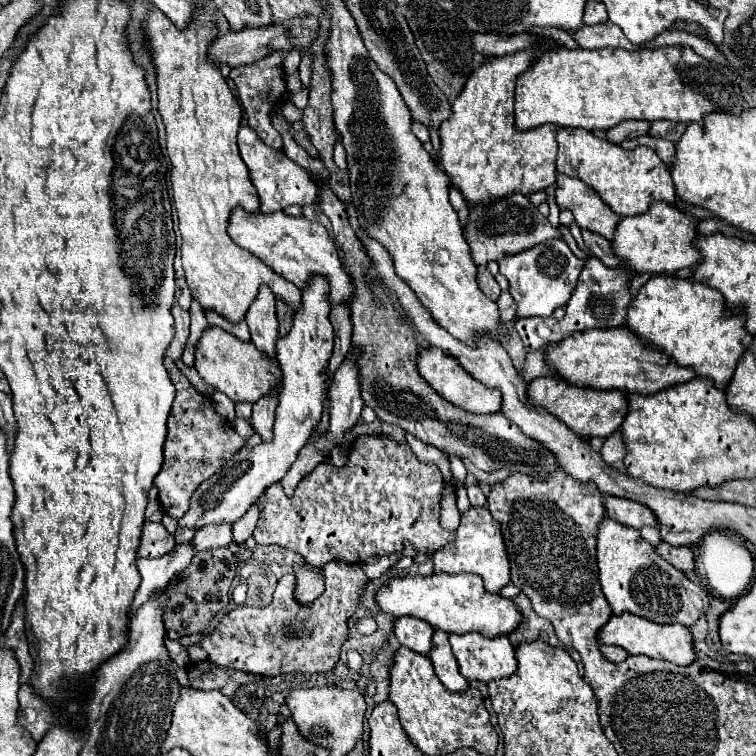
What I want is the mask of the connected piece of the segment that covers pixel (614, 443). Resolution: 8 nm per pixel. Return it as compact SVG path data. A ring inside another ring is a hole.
M613 432L611 436L605 438L605 444L601 448L601 456L603 460L613 466L615 470L623 472L623 458L625 458L627 450L625 450L625 442L623 442L623 434Z

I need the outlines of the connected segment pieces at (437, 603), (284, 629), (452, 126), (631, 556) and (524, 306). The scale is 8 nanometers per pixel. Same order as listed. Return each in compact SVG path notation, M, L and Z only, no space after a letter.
M433 574L429 578L423 576L405 576L405 578L393 578L385 588L377 592L377 604L383 612L393 614L395 618L399 616L415 616L421 620L431 622L435 628L445 630L447 634L457 632L457 634L467 634L467 632L481 632L483 636L495 638L495 636L509 636L519 628L523 622L523 616L515 602L511 598L503 598L501 594L491 594L485 590L481 576L477 574Z
M331 560L323 566L327 588L311 604L299 604L295 598L295 576L285 574L273 594L273 602L265 608L239 606L229 612L219 626L203 638L201 648L207 650L209 660L259 676L279 676L291 672L319 674L331 670L341 654L343 642L349 638L347 620L357 612L357 604L369 578L361 564L347 564Z
M515 52L511 56L491 58L483 66L475 68L469 76L463 92L451 106L451 116L443 120L439 126L441 146L435 156L437 166L451 178L451 184L461 190L469 208L483 204L489 206L493 200L501 200L503 196L511 196L515 192L529 196L531 192L539 192L549 188L555 182L555 158L557 158L557 144L555 144L555 130L553 126L537 126L531 130L517 132L513 128L513 90L515 78L527 70L527 66L537 58L535 52Z
M603 518L599 522L597 566L599 582L613 614L631 612L659 624L679 622L693 626L709 606L707 592L699 584L691 582L681 570L663 560L655 548L641 538L637 528L623 526L611 518Z
M561 238L547 240L525 252L499 260L499 272L509 280L509 292L517 302L517 316L551 316L553 310L563 308L575 290L581 270L583 260L579 260Z

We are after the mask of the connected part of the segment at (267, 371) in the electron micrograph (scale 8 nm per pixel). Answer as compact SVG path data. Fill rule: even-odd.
M205 328L195 350L195 368L199 376L209 382L215 390L227 394L233 402L251 402L255 404L263 396L281 388L281 368L277 358L271 358L255 348L253 342L243 342L233 334L227 334L221 328Z

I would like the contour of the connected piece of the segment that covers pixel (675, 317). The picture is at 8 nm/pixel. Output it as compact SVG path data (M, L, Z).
M653 276L633 298L627 326L655 350L673 356L681 366L701 372L697 376L711 378L723 390L731 382L747 344L753 342L753 336L745 330L745 314L731 314L721 292L697 284L693 278Z

